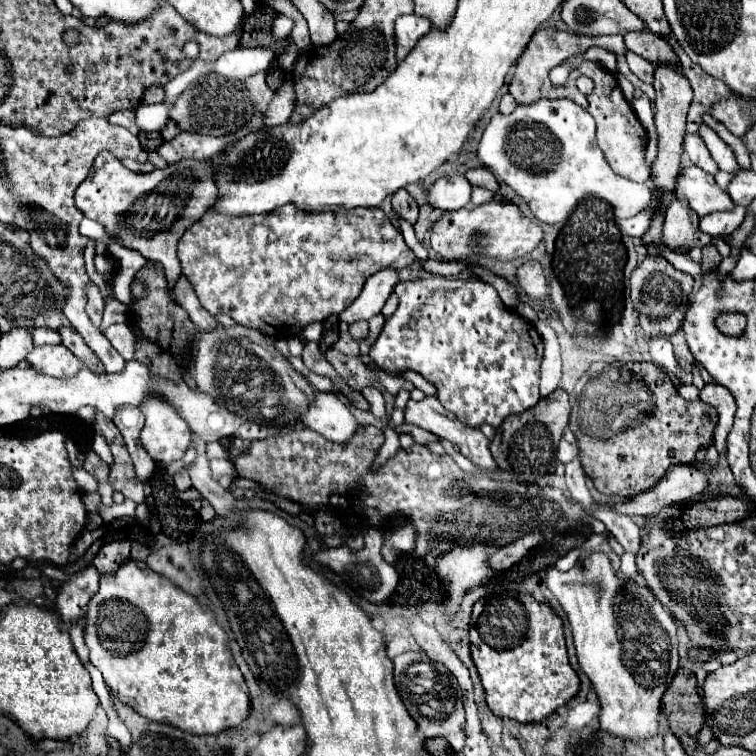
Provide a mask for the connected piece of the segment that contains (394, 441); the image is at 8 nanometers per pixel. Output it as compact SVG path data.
M386 427L384 435L385 442L378 452L378 455L376 455L372 467L373 471L376 471L380 465L383 465L390 457L393 457L398 452L398 449L400 449L399 434L393 428Z

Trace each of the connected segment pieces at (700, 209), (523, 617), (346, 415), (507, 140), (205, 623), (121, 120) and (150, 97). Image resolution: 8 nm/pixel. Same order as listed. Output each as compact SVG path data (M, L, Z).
M694 165L682 169L670 197L682 197L682 201L686 201L700 217L714 211L734 209L734 201L730 201L730 195L716 185L714 177Z
M502 593L484 601L484 611L470 627L470 653L486 691L486 703L498 717L538 723L568 703L580 687L566 655L560 617L550 605L526 593Z
M316 393L314 403L298 415L300 423L334 443L346 443L354 437L358 421L334 393Z
M540 99L534 105L518 105L512 115L496 113L480 139L478 159L484 163L488 171L494 173L496 179L510 185L528 203L532 215L540 223L566 223L572 211L576 209L576 203L580 203L590 195L606 201L614 209L616 221L640 213L650 205L650 197L652 197L650 187L646 183L636 183L616 175L610 169L608 161L602 157L594 133L596 133L594 117L574 101Z
M126 561L116 573L100 577L100 591L88 605L84 639L90 647L92 665L102 671L106 685L122 703L152 721L168 723L194 735L212 735L236 727L248 717L248 687L230 653L228 635L216 623L214 613L170 579L136 561Z
M122 111L122 113L114 113L114 117L108 117L110 123L114 125L122 125L126 127L128 131L132 133L138 133L138 127L136 127L136 121L134 121L134 111Z
M150 87L150 89L146 89L146 93L144 93L144 97L142 97L142 103L144 103L144 105L164 103L164 99L166 99L164 87Z

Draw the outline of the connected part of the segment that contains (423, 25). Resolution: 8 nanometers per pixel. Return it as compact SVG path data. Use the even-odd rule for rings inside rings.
M402 15L396 19L396 57L398 61L402 61L418 43L418 39L422 39L428 31L430 31L430 21L418 17L418 15Z

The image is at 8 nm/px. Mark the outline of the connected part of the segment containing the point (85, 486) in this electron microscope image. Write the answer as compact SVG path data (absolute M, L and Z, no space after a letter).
M74 467L73 476L74 479L76 479L76 483L78 483L78 487L80 487L82 491L96 491L96 481L94 481L94 476L90 475L90 473L82 467Z

